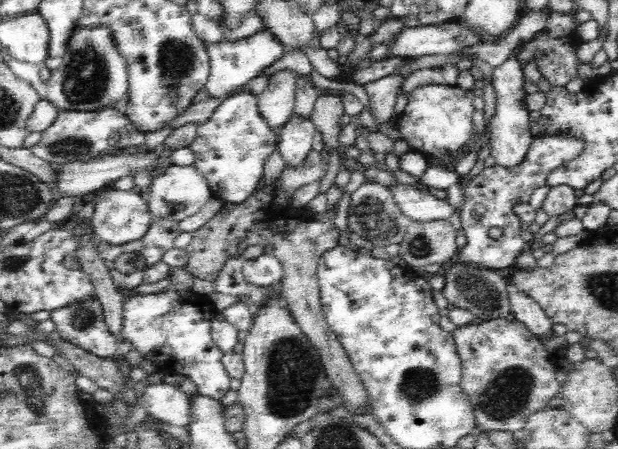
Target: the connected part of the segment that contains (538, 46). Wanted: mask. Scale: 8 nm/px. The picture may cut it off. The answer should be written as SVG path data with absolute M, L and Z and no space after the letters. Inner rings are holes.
M546 31L540 33L530 44L521 44L514 55L522 63L528 60L539 60L539 71L552 86L565 87L577 76L576 51L579 38L575 34L562 39L552 39ZM539 53L542 57L536 58Z

